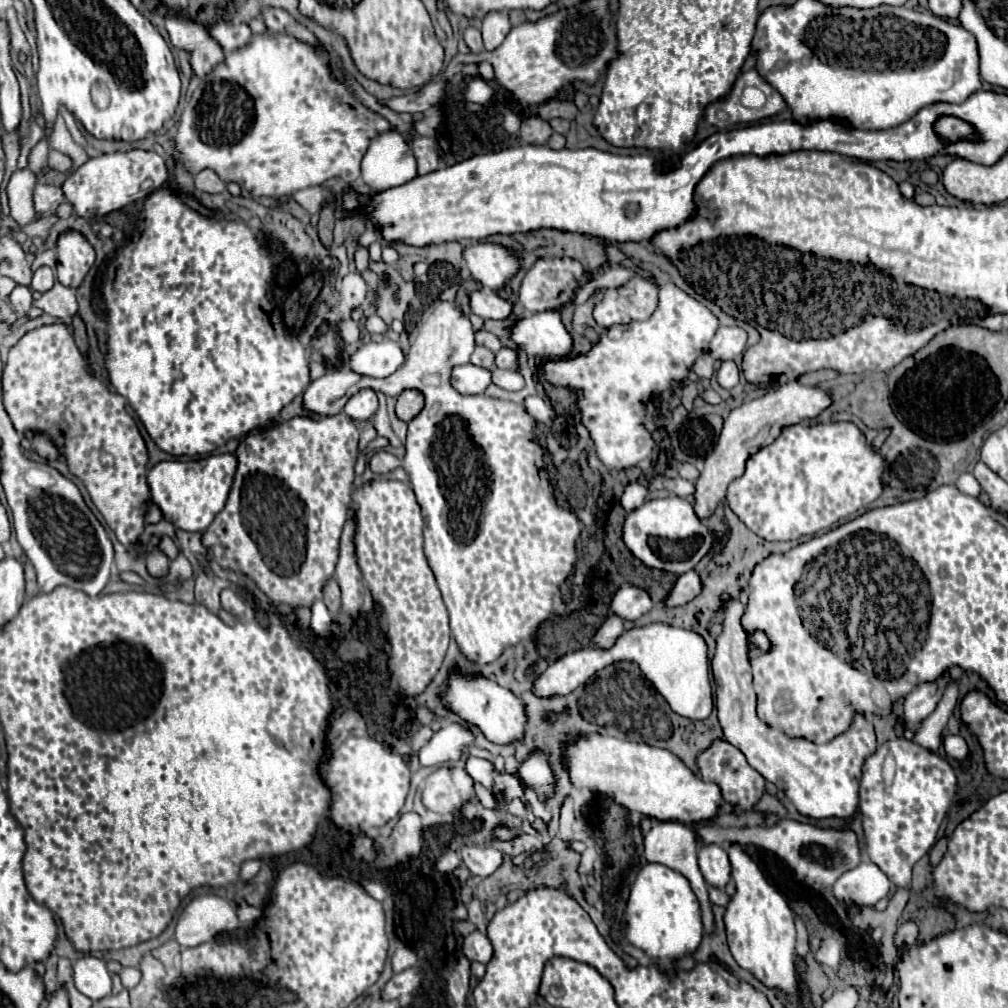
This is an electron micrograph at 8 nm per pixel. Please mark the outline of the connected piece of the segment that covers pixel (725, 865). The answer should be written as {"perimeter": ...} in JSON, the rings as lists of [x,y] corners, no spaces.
{"perimeter":[[[705,844],[699,848],[699,868],[709,886],[725,888],[731,880],[729,856],[717,844]]]}

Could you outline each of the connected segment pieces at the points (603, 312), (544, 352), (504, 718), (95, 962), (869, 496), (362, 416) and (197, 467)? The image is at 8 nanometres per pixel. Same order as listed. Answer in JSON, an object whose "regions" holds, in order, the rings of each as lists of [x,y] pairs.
{"regions":[[[[637,278],[637,290],[629,296],[619,294],[619,290],[605,290],[603,298],[595,304],[593,318],[601,328],[611,328],[613,324],[629,324],[631,320],[647,320],[657,306],[657,286],[645,278]]],[[[539,312],[519,320],[511,338],[523,352],[543,360],[565,358],[573,352],[573,336],[561,322],[559,312]]],[[[453,674],[449,678],[449,690],[445,694],[447,704],[453,712],[457,712],[463,720],[475,724],[487,740],[495,744],[507,744],[515,738],[521,738],[523,726],[525,726],[525,712],[523,712],[523,702],[513,696],[507,688],[501,688],[497,682],[487,680],[487,678],[469,678],[461,674]]],[[[83,956],[73,964],[73,982],[93,1002],[111,994],[111,974],[107,972],[105,960],[95,956]]],[[[849,422],[797,424],[783,428],[773,444],[749,458],[745,474],[729,484],[727,502],[739,520],[763,540],[799,540],[801,536],[813,536],[871,504],[881,494],[883,466],[883,458],[867,446],[865,436]]],[[[363,388],[353,394],[345,404],[345,414],[353,420],[369,420],[377,410],[377,394],[371,388]]],[[[217,454],[187,462],[181,460],[159,462],[147,474],[151,498],[161,508],[163,518],[169,520],[175,528],[187,532],[203,532],[227,502],[231,482],[235,478],[235,466],[237,458],[233,454]]]]}

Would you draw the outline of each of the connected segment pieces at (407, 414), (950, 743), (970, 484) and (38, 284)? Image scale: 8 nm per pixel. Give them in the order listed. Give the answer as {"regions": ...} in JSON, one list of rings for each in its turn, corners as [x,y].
{"regions":[[[[403,390],[397,398],[397,418],[409,422],[411,418],[415,418],[415,414],[419,414],[419,410],[423,410],[423,406],[425,400],[419,390]]],[[[947,734],[943,738],[943,748],[947,752],[949,758],[955,758],[955,760],[965,760],[967,754],[969,754],[969,748],[967,748],[967,742],[963,736],[953,736],[953,734]]],[[[965,472],[965,474],[961,474],[961,476],[957,478],[957,488],[959,488],[963,494],[969,494],[969,496],[981,496],[981,494],[983,494],[981,484],[979,484],[977,478],[975,478],[973,474],[969,474],[969,472]]],[[[43,266],[43,268],[37,268],[35,274],[33,274],[33,282],[31,282],[31,288],[35,292],[47,292],[51,290],[55,284],[55,272],[49,268],[49,266]]]]}

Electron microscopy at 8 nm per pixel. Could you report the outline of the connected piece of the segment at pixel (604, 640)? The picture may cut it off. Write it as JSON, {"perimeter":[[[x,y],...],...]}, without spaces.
{"perimeter":[[[609,614],[607,620],[603,622],[603,626],[597,630],[593,644],[599,648],[611,648],[613,642],[623,634],[623,618],[619,618],[617,614]]]}

